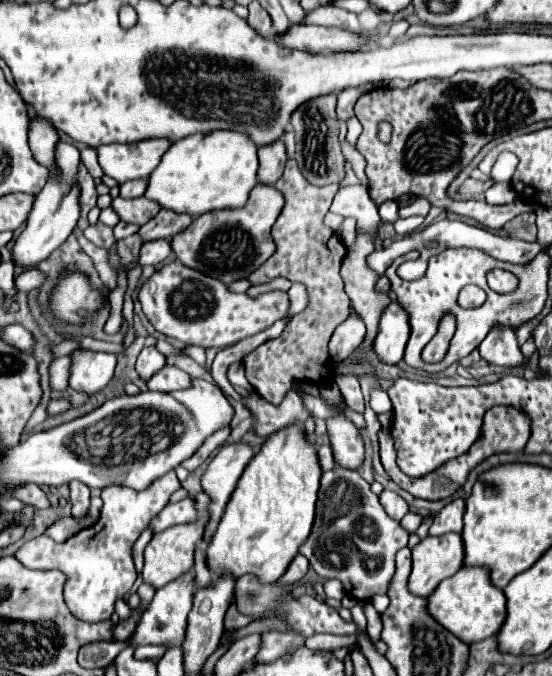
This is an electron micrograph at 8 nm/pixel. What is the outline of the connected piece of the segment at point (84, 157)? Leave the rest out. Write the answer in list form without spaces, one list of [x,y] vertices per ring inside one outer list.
[[[83,148],[83,150],[81,150],[81,162],[85,164],[85,168],[89,170],[89,174],[91,174],[95,180],[99,180],[99,178],[103,176],[103,170],[101,170],[101,166],[99,166],[99,162],[97,162],[97,152],[95,152],[95,148]]]

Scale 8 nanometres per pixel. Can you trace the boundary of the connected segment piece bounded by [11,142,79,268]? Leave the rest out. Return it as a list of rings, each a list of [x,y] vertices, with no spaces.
[[[59,142],[57,150],[55,150],[55,158],[57,158],[57,166],[61,168],[61,182],[55,182],[53,178],[49,178],[43,192],[35,196],[27,226],[23,228],[21,236],[15,240],[15,246],[11,250],[13,264],[17,268],[29,268],[29,266],[35,266],[41,260],[45,260],[55,248],[59,248],[67,240],[67,236],[73,232],[73,228],[77,224],[79,192],[73,186],[75,186],[75,172],[77,172],[77,164],[79,164],[79,148],[75,148],[73,144]]]

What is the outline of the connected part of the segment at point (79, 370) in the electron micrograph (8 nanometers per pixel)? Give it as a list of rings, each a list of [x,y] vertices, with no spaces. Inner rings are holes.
[[[77,348],[71,354],[71,376],[69,386],[77,392],[85,392],[93,396],[95,392],[103,390],[115,372],[115,354],[107,352],[93,352],[85,348]]]

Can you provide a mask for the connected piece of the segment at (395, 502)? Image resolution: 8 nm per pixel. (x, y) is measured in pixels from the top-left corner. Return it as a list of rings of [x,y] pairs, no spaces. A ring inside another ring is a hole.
[[[383,490],[383,492],[379,494],[379,502],[381,502],[383,510],[385,510],[393,520],[401,520],[401,518],[407,514],[407,510],[409,510],[407,502],[405,502],[399,494],[395,494],[395,492],[391,492],[391,490]]]

